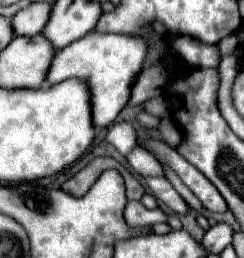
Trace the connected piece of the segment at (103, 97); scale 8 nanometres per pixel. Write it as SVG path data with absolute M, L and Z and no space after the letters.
M89 32L81 40L65 46L53 58L47 82L57 84L67 78L81 78L91 86L91 106L93 106L93 122L95 126L109 126L117 114L127 106L131 98L131 86L137 80L145 58L147 48L145 40L129 34L113 34L113 32Z

